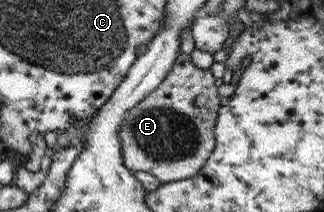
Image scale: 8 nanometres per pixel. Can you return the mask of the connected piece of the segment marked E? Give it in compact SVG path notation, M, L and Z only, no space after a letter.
M179 52L165 80L123 113L117 138L125 168L148 172L160 183L182 181L195 176L213 150L213 127L217 109L222 104L211 69L197 68L190 61L189 54Z

